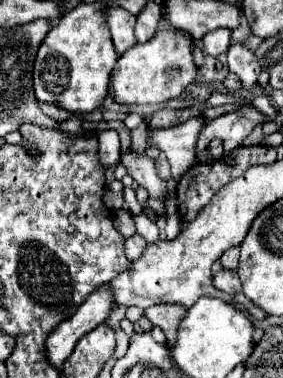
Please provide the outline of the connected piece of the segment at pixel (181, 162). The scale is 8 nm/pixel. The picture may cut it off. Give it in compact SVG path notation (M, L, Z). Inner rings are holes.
M196 117L168 129L152 131L150 145L158 145L160 151L164 151L176 181L196 163L196 141L206 121L206 117Z

